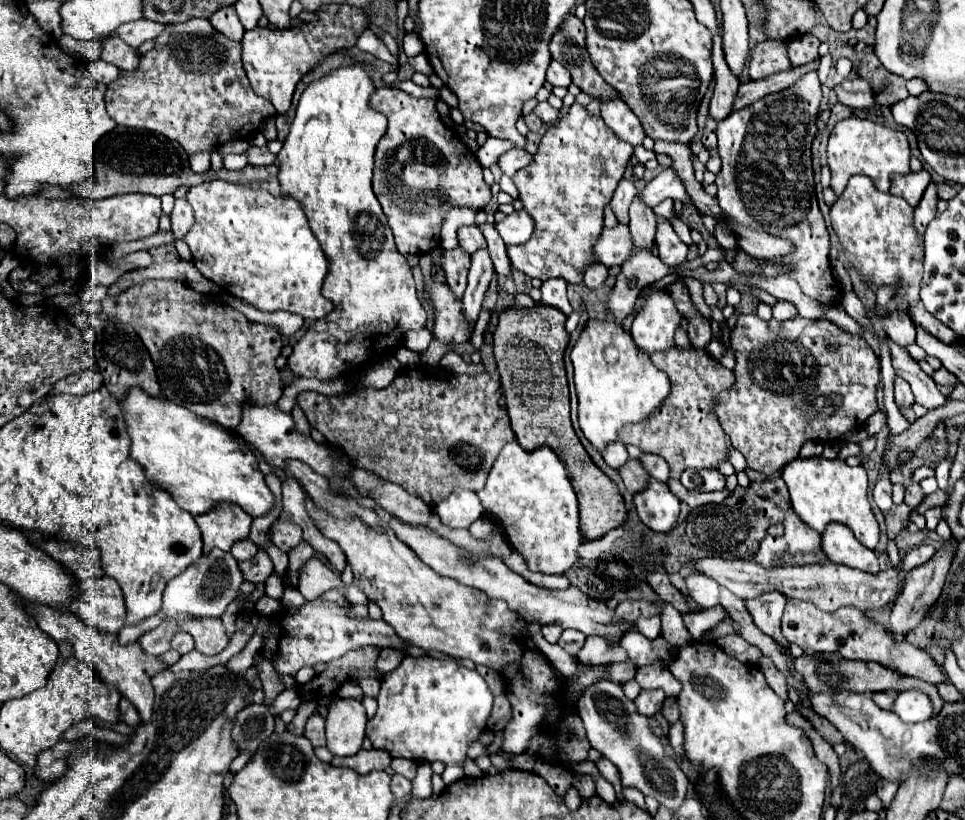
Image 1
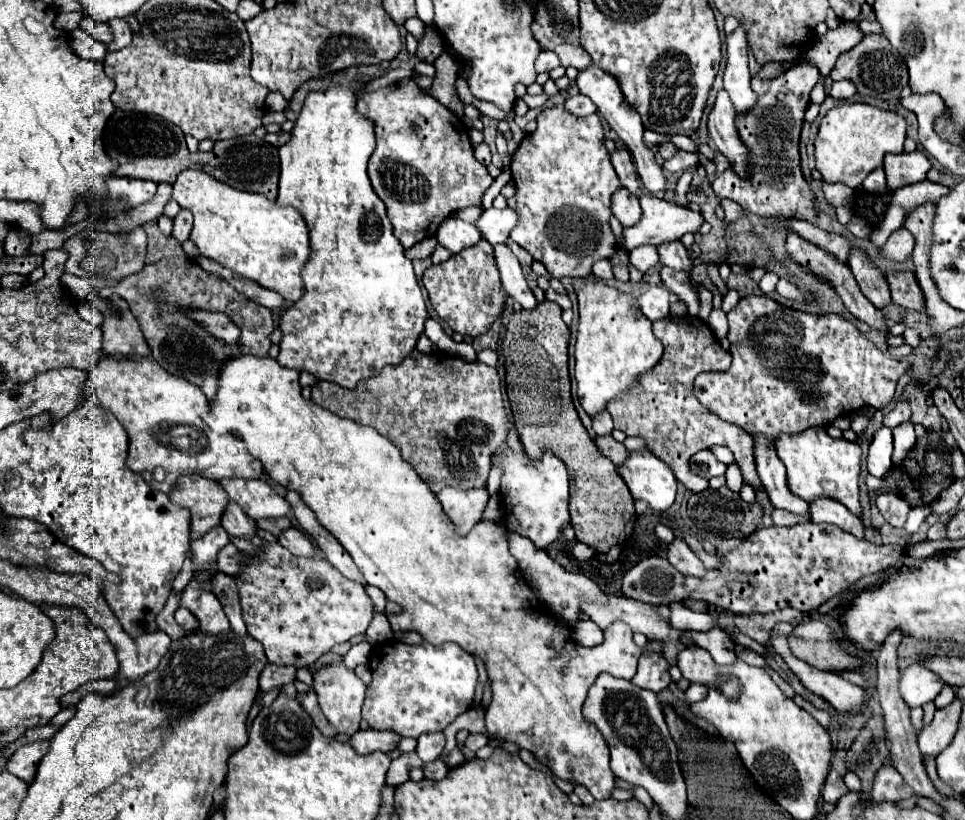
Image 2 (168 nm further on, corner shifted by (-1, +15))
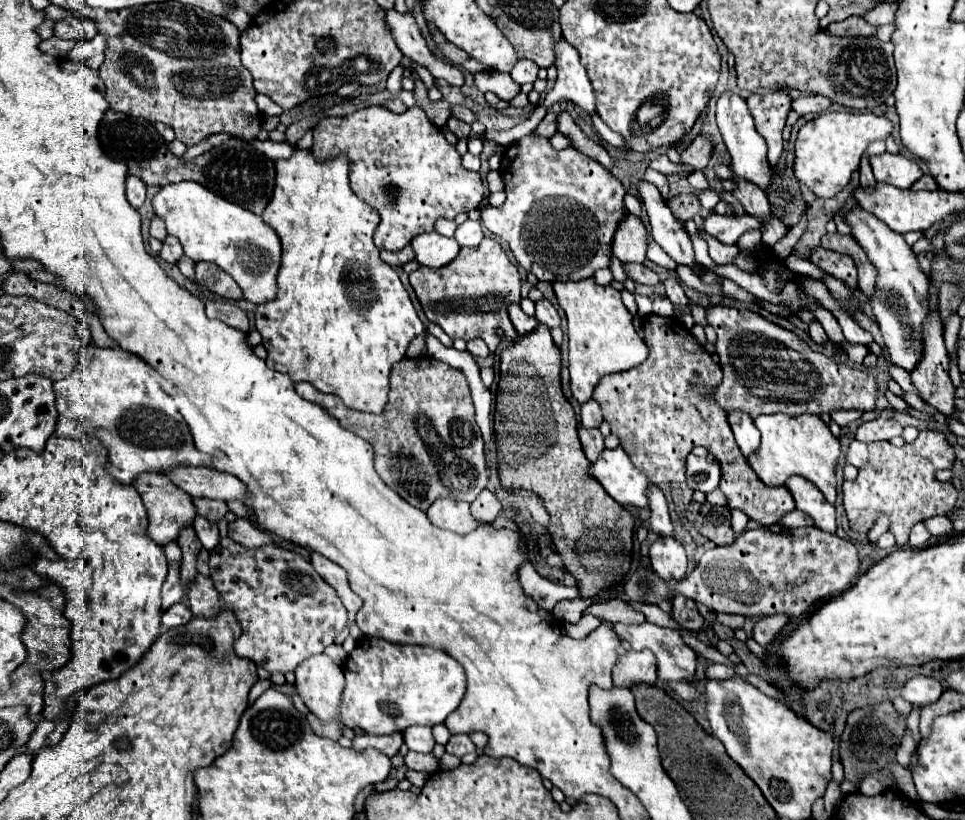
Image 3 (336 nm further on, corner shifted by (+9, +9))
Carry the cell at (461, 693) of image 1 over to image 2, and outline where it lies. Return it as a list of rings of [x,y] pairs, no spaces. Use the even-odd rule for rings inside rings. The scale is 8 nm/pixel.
[[[399,641],[377,645],[369,661],[373,683],[363,703],[363,719],[371,729],[395,731],[401,737],[445,731],[461,713],[473,707],[477,689],[477,665],[473,655],[457,643],[405,645]]]

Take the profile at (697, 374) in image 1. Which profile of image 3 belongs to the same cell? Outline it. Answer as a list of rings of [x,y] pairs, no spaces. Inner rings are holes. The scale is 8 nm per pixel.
[[[659,315],[645,317],[645,343],[649,347],[649,357],[639,367],[605,375],[593,391],[593,399],[601,405],[603,417],[611,425],[611,433],[615,433],[621,439],[621,447],[629,455],[631,463],[641,473],[645,473],[649,477],[649,481],[655,485],[681,483],[686,479],[685,457],[691,453],[693,447],[701,445],[701,447],[709,449],[709,453],[713,453],[721,463],[719,489],[727,499],[727,507],[743,511],[749,519],[757,521],[759,525],[779,523],[783,515],[787,515],[795,509],[793,495],[789,495],[789,491],[785,491],[785,487],[765,487],[765,483],[761,483],[761,479],[757,479],[757,475],[753,475],[753,469],[743,459],[743,455],[735,443],[733,431],[727,423],[725,409],[721,409],[719,405],[709,401],[709,395],[717,389],[717,385],[723,379],[721,367],[695,341],[695,337],[673,317],[671,319],[659,317]]]

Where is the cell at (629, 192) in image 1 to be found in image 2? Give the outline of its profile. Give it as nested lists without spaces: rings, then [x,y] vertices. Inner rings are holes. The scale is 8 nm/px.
[[[623,187],[613,193],[611,209],[623,227],[635,225],[641,217],[641,205],[639,205],[637,197],[631,197],[631,193],[627,193],[627,189],[623,189]]]

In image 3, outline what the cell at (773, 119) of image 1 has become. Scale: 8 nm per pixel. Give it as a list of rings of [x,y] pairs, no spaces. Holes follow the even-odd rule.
[[[785,89],[765,93],[765,95],[753,93],[747,97],[747,107],[749,107],[751,117],[755,119],[755,127],[767,141],[767,147],[769,147],[767,155],[769,155],[769,163],[771,163],[773,171],[783,153],[781,133],[785,127],[787,113],[791,111],[789,103],[791,103],[791,97],[785,93]]]

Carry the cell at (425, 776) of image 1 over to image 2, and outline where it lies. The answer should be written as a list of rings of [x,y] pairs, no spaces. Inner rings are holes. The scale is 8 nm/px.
[[[425,733],[423,737],[417,739],[415,751],[423,763],[431,763],[441,755],[443,747],[445,747],[445,735],[443,733],[431,733],[431,735]]]

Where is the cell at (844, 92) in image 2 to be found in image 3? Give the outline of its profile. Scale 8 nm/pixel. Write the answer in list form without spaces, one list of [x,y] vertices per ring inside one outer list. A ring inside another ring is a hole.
[[[803,95],[799,99],[791,101],[791,109],[799,115],[807,115],[807,113],[823,113],[827,111],[831,105],[829,99],[825,99],[823,95]]]

